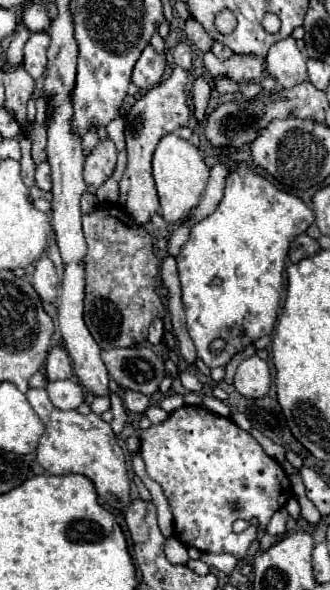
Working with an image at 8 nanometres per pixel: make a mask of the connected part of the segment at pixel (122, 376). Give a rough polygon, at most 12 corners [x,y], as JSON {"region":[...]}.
{"region":[[146,346],[102,352],[110,376],[154,394],[164,362]]}

